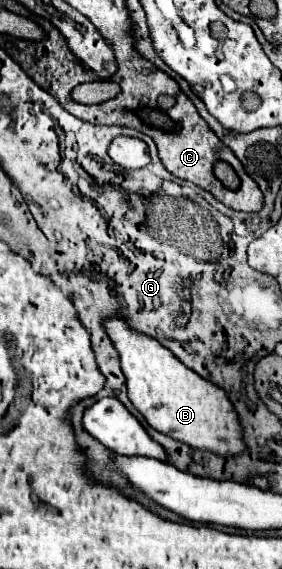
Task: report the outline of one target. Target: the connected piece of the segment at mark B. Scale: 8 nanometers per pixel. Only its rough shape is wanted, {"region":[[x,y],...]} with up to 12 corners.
{"region":[[120,316],[104,330],[152,428],[216,454],[244,450],[236,410]]}

